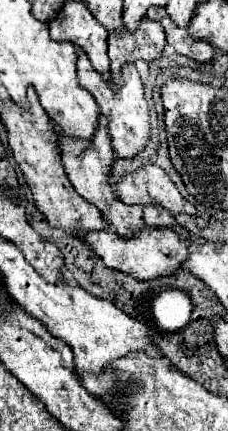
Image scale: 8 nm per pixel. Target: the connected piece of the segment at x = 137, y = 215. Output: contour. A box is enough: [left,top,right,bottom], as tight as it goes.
[59,125,143,239]

